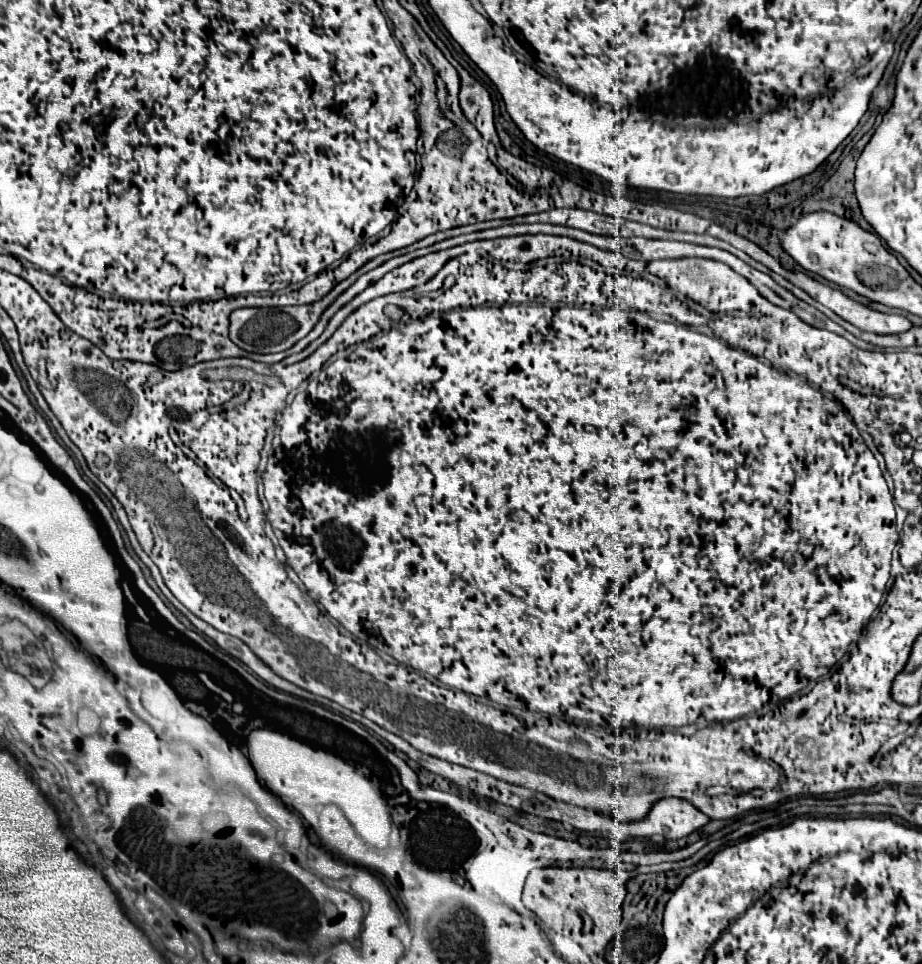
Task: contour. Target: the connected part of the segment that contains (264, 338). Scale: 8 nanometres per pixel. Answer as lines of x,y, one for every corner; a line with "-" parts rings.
336,286
326,298
320,302
314,302
310,306
284,306
284,308
240,308
234,310
230,316
230,340
240,346
246,352
260,352
260,354
270,354
270,352
284,352
292,348
298,340
302,340
320,320
322,312
330,306
330,302
340,296
340,288

